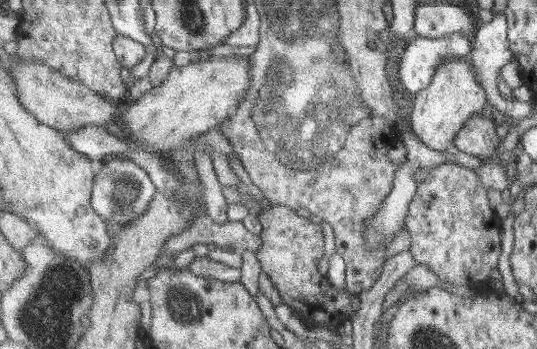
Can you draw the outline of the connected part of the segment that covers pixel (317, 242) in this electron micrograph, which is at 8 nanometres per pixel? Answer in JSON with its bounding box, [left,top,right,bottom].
[256,206,361,329]

